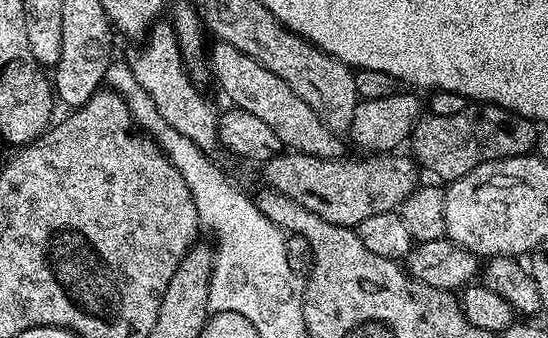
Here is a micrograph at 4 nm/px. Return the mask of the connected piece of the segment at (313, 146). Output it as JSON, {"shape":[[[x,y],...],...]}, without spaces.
{"shape":[[[216,40],[209,49],[209,73],[217,84],[223,88],[225,96],[231,100],[230,104],[241,111],[249,111],[249,115],[257,115],[272,131],[281,138],[283,145],[291,151],[313,155],[317,159],[340,160],[344,156],[344,138],[331,130],[328,125],[273,71],[261,67],[257,59],[237,51],[229,43]]]}

